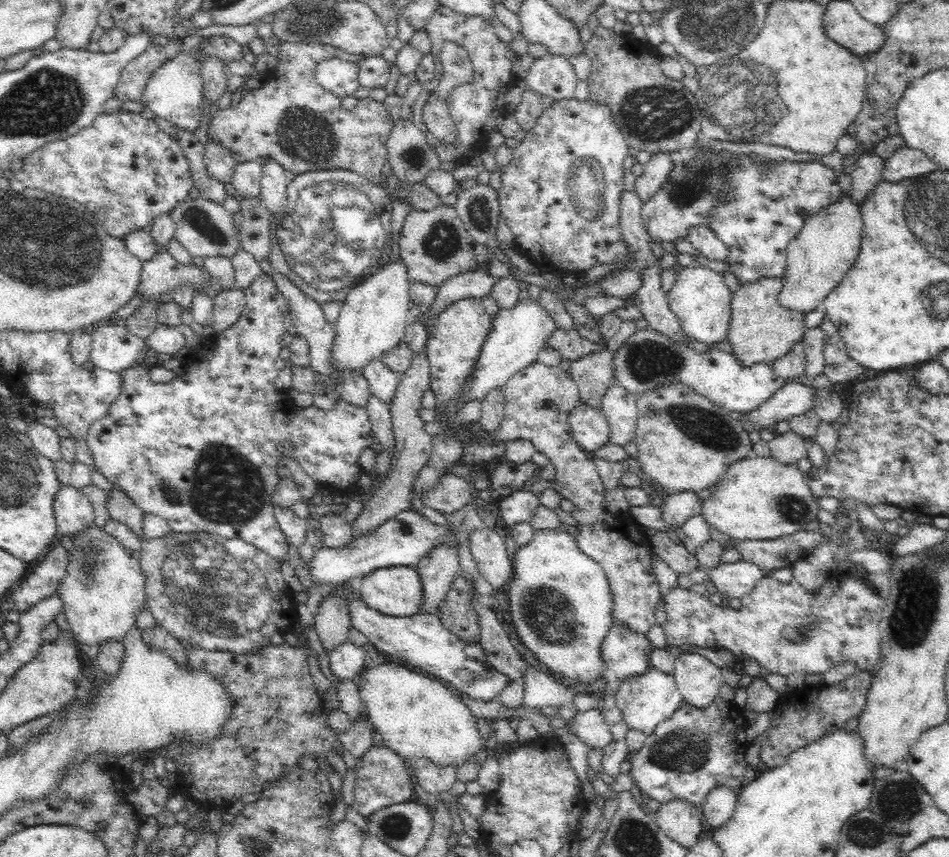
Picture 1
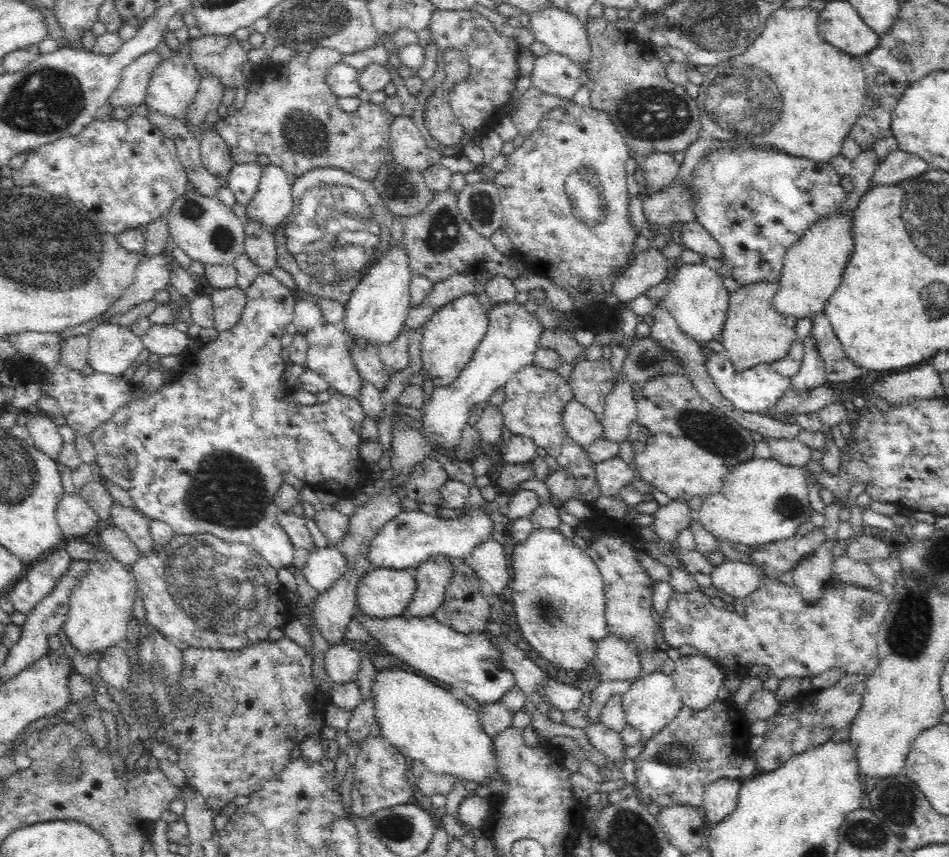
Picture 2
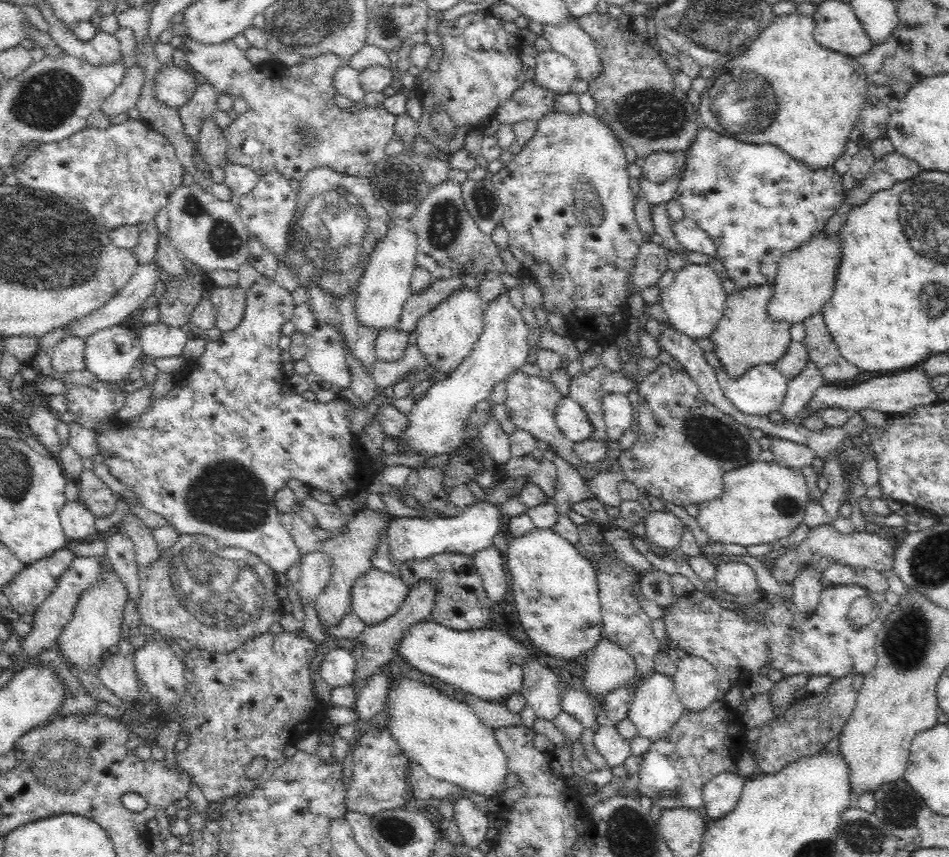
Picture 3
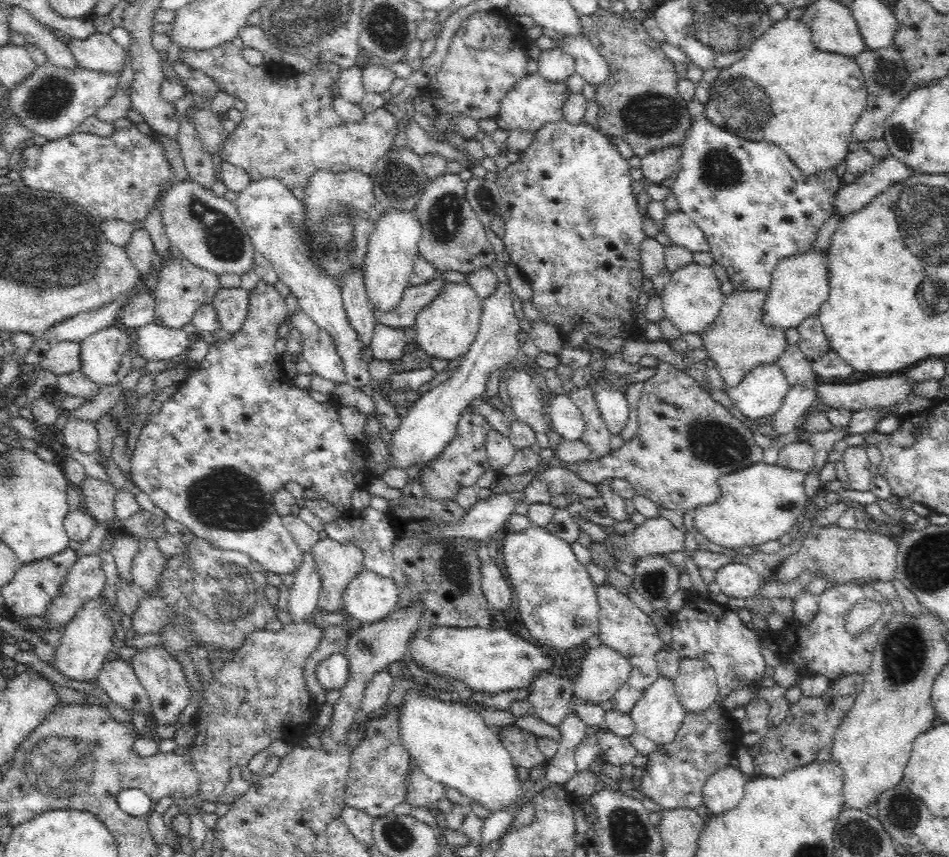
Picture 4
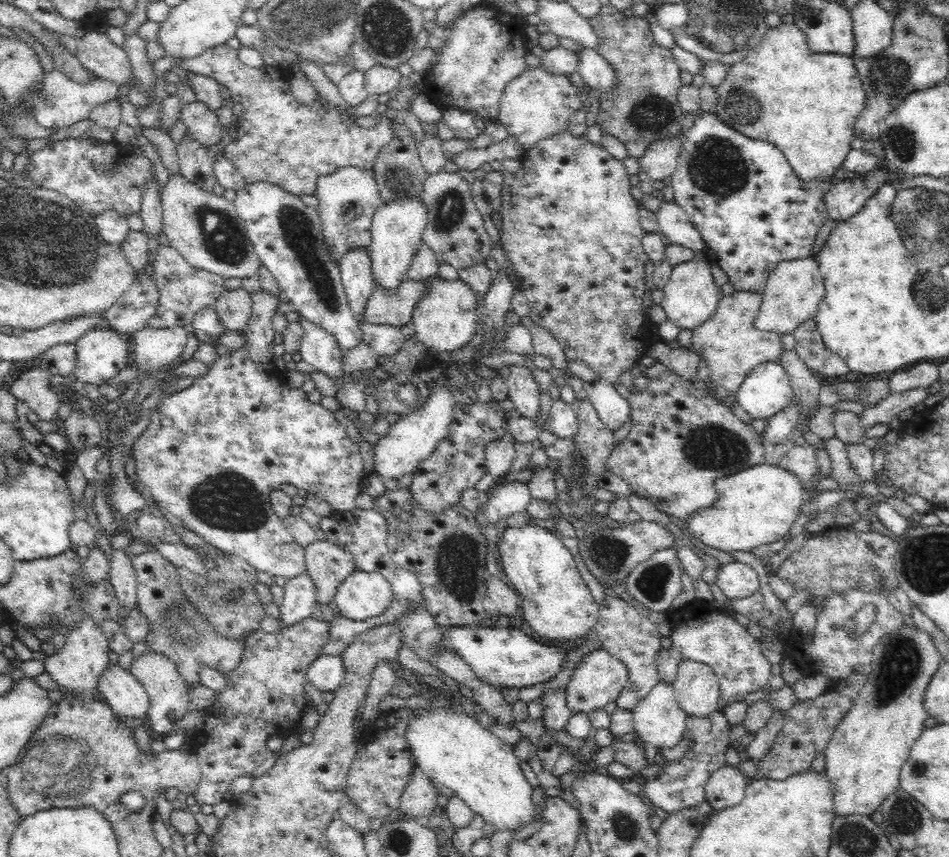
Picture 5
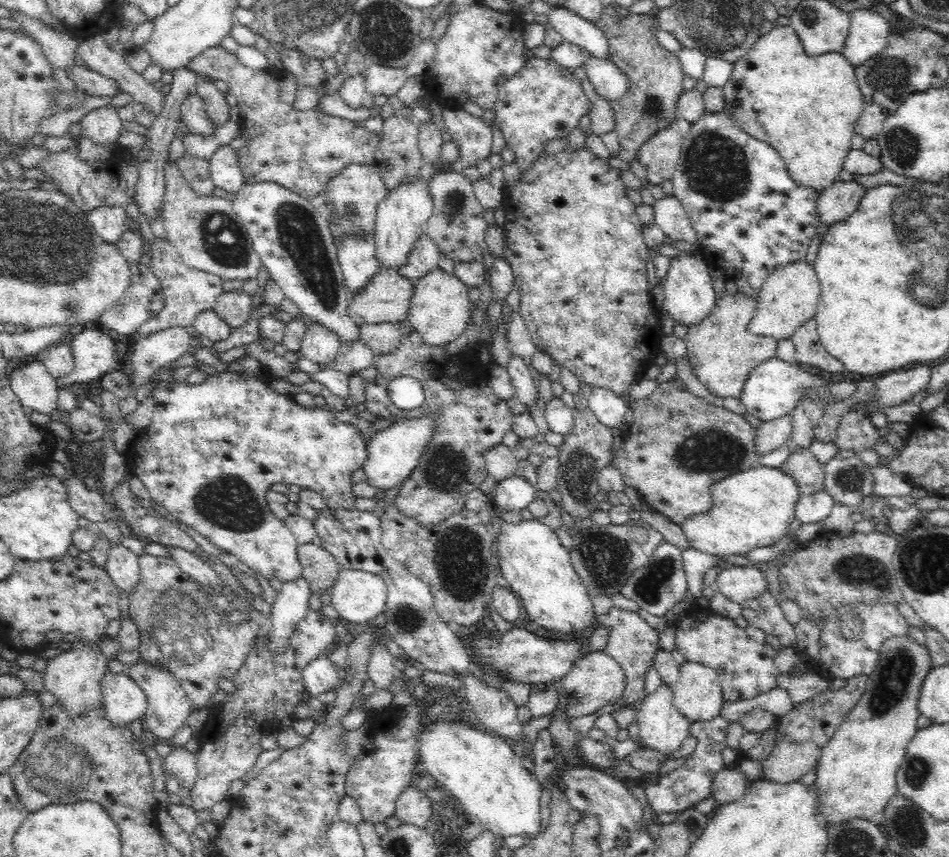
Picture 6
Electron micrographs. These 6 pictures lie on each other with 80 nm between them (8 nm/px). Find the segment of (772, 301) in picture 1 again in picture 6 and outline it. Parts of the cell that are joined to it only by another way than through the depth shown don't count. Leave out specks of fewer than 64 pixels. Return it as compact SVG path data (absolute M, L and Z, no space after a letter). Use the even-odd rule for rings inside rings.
M740 292L735 295L726 293L715 302L704 320L687 327L684 338L687 352L684 356L693 368L697 381L715 397L740 400L750 372L775 357L777 340L746 332L756 308L756 299Z

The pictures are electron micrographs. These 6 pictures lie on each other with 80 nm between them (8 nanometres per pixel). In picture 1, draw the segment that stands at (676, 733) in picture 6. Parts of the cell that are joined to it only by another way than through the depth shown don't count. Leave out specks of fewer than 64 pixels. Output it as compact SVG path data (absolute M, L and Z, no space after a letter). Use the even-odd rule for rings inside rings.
M647 669L637 677L622 679L620 689L612 699L623 712L623 719L629 728L639 730L646 736L651 735L658 723L669 719L684 704L673 674L656 669Z

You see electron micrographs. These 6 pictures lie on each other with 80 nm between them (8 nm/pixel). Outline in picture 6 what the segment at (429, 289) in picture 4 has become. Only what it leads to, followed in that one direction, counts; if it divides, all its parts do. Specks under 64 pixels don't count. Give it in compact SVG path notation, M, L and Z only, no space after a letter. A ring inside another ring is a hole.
M380 267L362 290L349 296L349 306L346 306L346 313L350 314L350 319L358 326L361 324L380 324L380 322L399 323L406 318L412 294L413 281L403 277L396 269Z

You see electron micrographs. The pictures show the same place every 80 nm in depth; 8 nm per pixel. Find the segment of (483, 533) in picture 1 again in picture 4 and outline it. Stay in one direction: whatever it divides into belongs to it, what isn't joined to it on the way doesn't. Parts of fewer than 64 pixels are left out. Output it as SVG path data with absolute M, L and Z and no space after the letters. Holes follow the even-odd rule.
M487 558L481 562L481 585L488 604L506 610L512 604L512 590L502 572Z

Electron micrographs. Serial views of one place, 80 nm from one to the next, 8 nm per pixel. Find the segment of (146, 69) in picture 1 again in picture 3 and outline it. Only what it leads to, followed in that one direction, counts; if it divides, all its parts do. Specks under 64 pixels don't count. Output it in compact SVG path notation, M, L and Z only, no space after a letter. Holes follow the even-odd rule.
M134 65L123 76L122 82L114 89L114 92L102 103L101 112L108 119L135 108L138 94L142 86L142 69Z

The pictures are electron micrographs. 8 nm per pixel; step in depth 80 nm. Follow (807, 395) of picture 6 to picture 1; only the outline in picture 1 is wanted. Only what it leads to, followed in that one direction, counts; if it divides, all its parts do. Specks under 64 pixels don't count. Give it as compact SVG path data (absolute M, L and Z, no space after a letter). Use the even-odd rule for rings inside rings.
M654 329L634 332L616 352L613 368L616 380L626 391L640 394L663 385L690 386L696 394L705 396L714 405L733 415L756 410L758 406L766 404L782 386L791 382L778 377L770 364L742 367L741 362L733 358L731 353L716 348L710 352L696 352L694 348L676 343Z

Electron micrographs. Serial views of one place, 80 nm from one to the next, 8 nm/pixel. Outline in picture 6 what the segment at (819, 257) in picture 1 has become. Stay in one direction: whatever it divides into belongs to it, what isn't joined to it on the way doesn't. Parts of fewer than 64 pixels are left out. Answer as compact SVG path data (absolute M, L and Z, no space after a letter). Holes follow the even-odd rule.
M806 261L786 263L770 274L756 298L754 316L746 326L746 332L764 335L777 341L790 340L795 330L807 320L814 319L820 298L820 284L812 264Z

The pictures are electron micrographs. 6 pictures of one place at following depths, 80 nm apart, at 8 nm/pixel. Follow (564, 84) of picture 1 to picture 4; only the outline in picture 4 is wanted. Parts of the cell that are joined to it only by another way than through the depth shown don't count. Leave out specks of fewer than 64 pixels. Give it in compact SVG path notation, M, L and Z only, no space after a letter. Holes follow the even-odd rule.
M558 46L543 51L537 59L538 71L550 82L565 82L575 71L575 60L572 55Z

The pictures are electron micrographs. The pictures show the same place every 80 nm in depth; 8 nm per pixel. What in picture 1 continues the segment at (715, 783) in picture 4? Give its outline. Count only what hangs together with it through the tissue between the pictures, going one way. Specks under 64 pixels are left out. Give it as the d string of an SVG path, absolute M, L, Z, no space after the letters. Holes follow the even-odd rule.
M725 785L717 786L706 794L702 806L702 818L716 830L723 826L734 814L737 805L737 790Z

